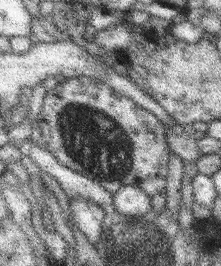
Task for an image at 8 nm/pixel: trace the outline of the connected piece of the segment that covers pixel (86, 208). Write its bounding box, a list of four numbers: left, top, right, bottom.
[70,198,104,247]

